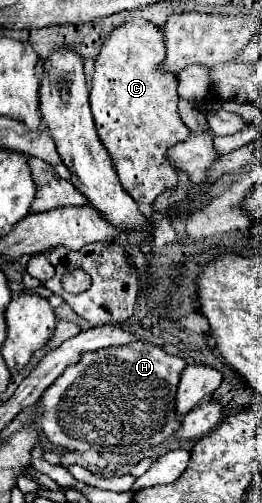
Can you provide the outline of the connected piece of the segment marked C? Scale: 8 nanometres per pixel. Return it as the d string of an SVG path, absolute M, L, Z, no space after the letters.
M136 18L130 24L114 30L102 44L102 50L96 58L90 90L90 106L96 122L96 132L106 146L124 190L142 206L154 202L158 194L170 190L178 184L176 170L168 162L168 150L190 138L190 128L178 116L178 76L174 72L162 70L166 58L166 44L162 32L150 22Z

